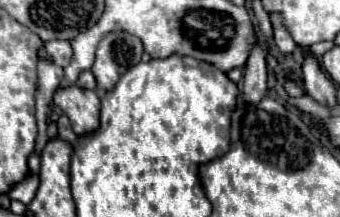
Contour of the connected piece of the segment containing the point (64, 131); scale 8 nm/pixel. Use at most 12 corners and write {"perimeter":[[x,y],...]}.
{"perimeter":[[66,116],[58,118],[58,138],[74,142],[76,134]]}

